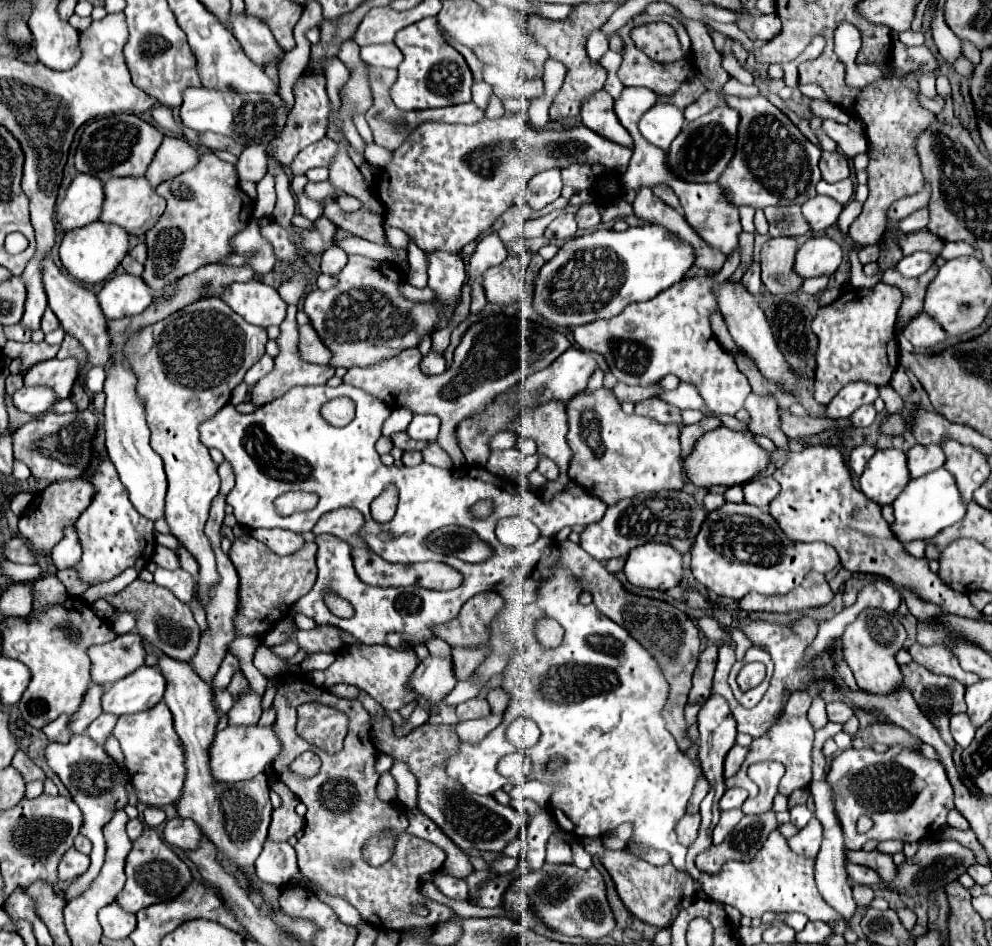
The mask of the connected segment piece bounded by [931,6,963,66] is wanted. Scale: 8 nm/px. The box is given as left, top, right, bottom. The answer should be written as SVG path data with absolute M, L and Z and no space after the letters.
M935 6L935 14L933 14L933 20L931 20L931 34L933 34L933 42L935 42L937 50L939 50L939 54L945 58L945 62L949 66L953 66L957 62L957 58L963 56L961 40L945 24L943 10L939 6Z

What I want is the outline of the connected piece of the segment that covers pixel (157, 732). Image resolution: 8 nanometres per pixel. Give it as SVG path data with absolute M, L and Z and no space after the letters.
M165 702L141 712L121 716L111 732L125 754L125 766L129 772L129 780L137 790L137 798L147 806L167 806L179 800L183 782L185 782L185 750L183 742L173 728L173 716Z

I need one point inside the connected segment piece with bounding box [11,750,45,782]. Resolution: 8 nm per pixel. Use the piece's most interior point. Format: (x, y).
(22, 763)

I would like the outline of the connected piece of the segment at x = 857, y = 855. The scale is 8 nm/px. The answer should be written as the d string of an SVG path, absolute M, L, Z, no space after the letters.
M847 850L847 860L853 864L861 864L861 866L869 866L873 870L877 870L877 874L883 878L883 882L891 882L895 878L895 864L891 862L889 854L883 854L879 850Z

